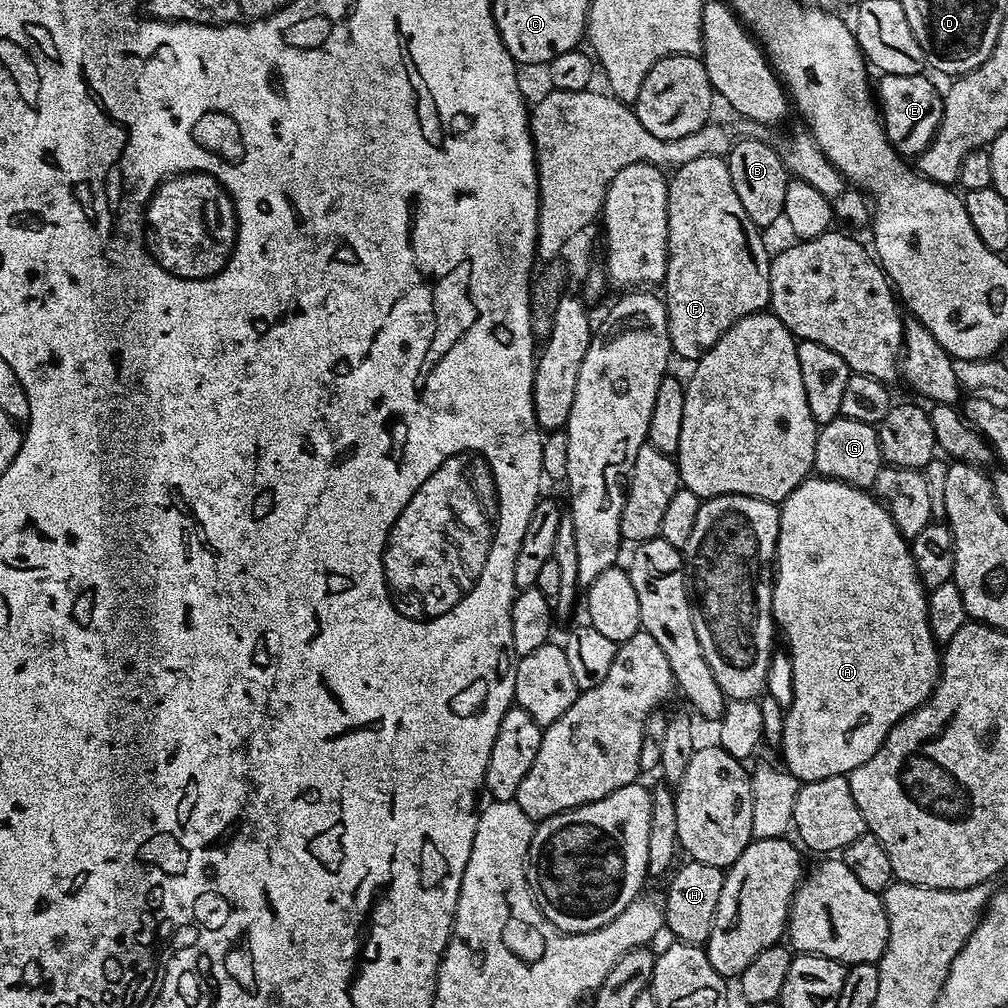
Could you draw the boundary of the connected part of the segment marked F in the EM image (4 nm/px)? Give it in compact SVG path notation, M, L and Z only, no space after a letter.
M703 156L702 158L694 158L694 162L681 164L673 172L676 173L671 173L668 181L668 265L662 285L662 296L663 302L668 308L668 333L670 334L673 353L677 357L681 356L684 360L695 362L700 359L703 352L710 350L710 346L714 346L714 342L718 342L718 338L722 338L722 334L726 330L730 330L730 326L734 326L734 322L738 322L755 312L763 312L769 307L772 261L770 251L768 252L763 238L760 237L763 236L761 229L757 228L754 222L750 222L750 214L746 214L746 210L742 210L742 202L739 200L738 194L734 194L734 182L730 178L730 170L725 157Z

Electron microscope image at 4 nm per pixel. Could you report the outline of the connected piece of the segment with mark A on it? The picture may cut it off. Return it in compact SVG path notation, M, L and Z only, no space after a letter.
M819 474L809 475L779 505L780 533L776 543L776 559L774 561L774 583L772 585L772 618L784 631L788 639L793 664L793 702L784 713L784 733L779 747L784 748L783 767L794 774L797 780L821 780L831 776L847 776L848 773L862 766L882 746L890 730L902 719L909 716L915 708L921 708L931 696L940 680L941 649L932 637L928 621L928 592L920 580L918 570L914 566L914 558L909 541L894 526L894 518L890 518L887 508L876 499L871 491L855 488L841 480L830 480Z

